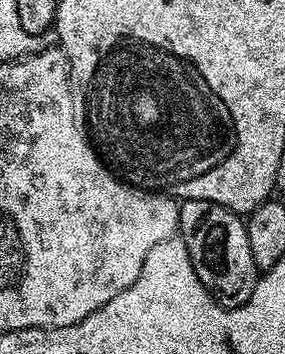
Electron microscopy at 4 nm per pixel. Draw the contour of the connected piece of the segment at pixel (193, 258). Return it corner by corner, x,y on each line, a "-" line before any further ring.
184,201
180,205
178,236
190,251
190,263
198,279
202,279
202,283
219,305
233,309
250,299
258,280
258,270
250,251
248,226
241,214
213,201

